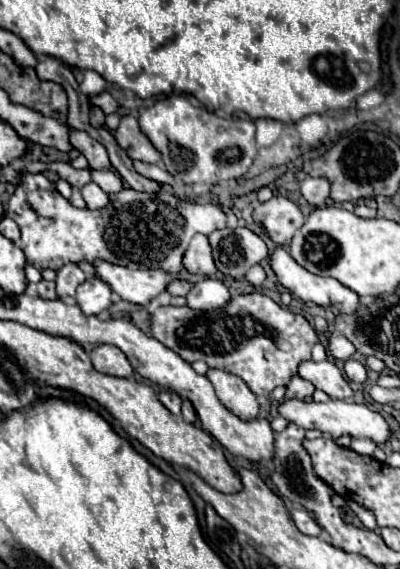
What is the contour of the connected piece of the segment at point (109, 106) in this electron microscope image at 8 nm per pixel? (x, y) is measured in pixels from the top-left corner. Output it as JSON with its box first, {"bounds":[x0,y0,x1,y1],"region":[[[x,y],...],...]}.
{"bounds":[91,91,119,115],"region":[[[105,91],[105,93],[99,93],[99,95],[91,97],[91,107],[99,107],[105,115],[109,115],[109,113],[115,113],[119,105],[117,105],[117,101]]]}

